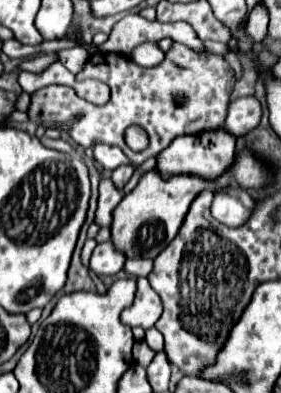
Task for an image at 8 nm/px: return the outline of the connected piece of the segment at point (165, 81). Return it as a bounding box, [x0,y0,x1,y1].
[29,43,235,165]

